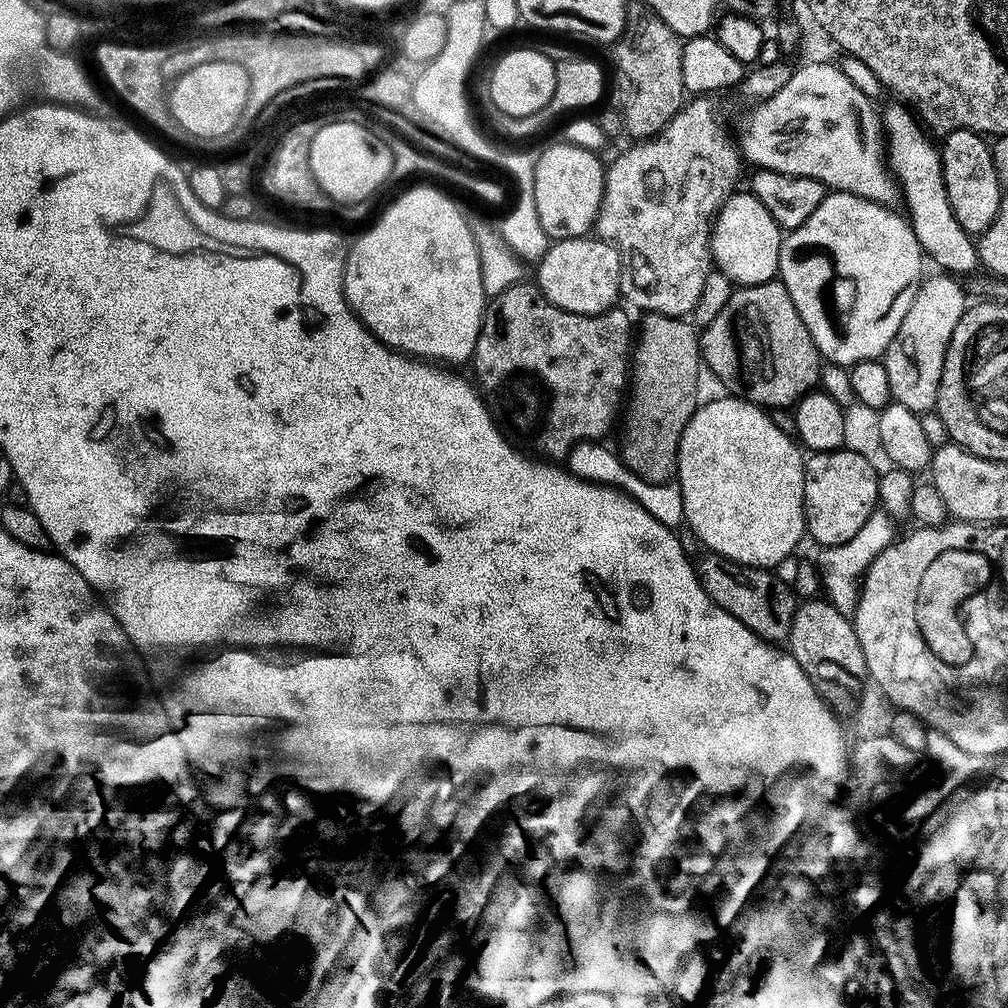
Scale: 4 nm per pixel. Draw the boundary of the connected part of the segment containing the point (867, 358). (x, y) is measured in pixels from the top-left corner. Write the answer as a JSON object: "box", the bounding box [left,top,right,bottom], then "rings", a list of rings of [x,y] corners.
{"box":[776,190,922,374],"rings":[[[860,190],[829,191],[828,197],[814,206],[802,222],[785,227],[779,233],[780,245],[776,251],[778,279],[786,286],[796,313],[806,322],[825,365],[849,374],[868,364],[879,365],[885,359],[922,287],[922,257],[902,218],[891,203],[864,195],[868,194]]]}

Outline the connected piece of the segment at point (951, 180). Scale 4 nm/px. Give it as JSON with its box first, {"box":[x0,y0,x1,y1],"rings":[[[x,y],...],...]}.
{"box":[938,124,998,226],"rings":[[[951,124],[938,136],[950,206],[964,226],[975,226],[988,220],[998,199],[998,189],[990,170],[988,140],[980,136],[983,135],[977,129],[964,124]]]}

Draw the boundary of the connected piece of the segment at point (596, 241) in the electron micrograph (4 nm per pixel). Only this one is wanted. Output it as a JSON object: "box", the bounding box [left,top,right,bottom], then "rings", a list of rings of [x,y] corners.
{"box":[546,236,622,320],"rings":[[[584,236],[580,240],[566,240],[555,245],[546,268],[546,284],[552,303],[565,308],[570,314],[594,320],[598,316],[610,316],[622,301],[622,277],[620,259],[608,241],[596,236]]]}

